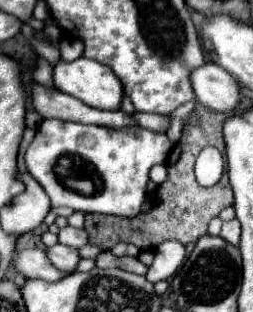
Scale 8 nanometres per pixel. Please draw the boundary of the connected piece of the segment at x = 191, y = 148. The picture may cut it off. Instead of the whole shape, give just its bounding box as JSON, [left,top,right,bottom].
[85,105,233,251]

